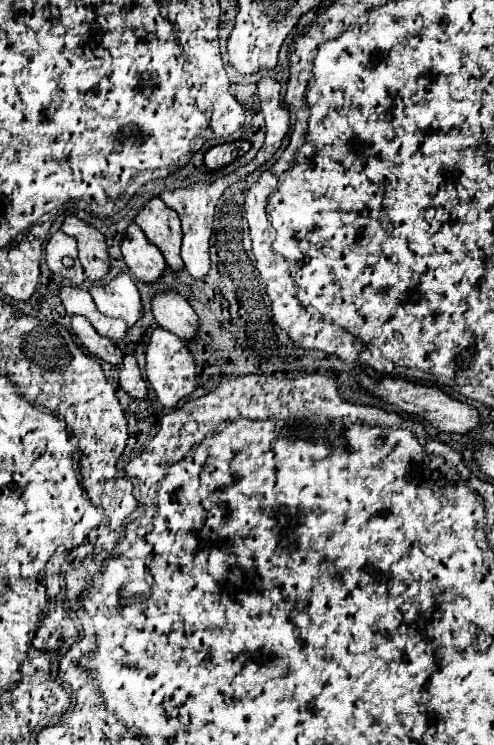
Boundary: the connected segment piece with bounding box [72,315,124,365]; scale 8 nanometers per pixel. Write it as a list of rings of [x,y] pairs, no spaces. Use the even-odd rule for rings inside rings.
[[[72,315],[72,329],[76,333],[76,337],[82,341],[82,345],[96,357],[112,363],[112,365],[120,365],[122,363],[122,349],[118,349],[118,345],[108,339],[108,337],[102,337],[92,325],[88,319],[80,317],[80,315]]]

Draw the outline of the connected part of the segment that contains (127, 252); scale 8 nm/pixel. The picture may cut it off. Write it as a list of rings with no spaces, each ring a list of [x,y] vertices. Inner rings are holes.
[[[130,223],[126,229],[126,237],[122,241],[122,257],[128,269],[146,283],[156,281],[166,267],[160,249],[146,239],[136,223]]]

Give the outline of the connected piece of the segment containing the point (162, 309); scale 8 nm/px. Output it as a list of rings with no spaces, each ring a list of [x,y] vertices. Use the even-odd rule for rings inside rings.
[[[166,289],[152,299],[152,313],[162,329],[180,339],[192,339],[198,333],[198,315],[174,289]]]

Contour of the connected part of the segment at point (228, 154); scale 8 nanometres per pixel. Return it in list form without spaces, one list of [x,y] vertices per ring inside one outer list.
[[[240,139],[240,141],[234,141],[234,143],[222,143],[222,145],[214,145],[206,151],[204,155],[204,163],[210,171],[218,169],[218,167],[224,167],[228,163],[232,163],[234,159],[238,159],[240,155],[244,155],[246,151],[250,149],[250,143]]]

